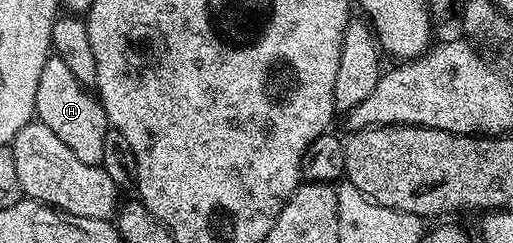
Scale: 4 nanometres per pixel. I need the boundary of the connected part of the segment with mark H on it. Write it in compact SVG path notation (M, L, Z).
M51 55L44 62L44 70L40 70L40 86L36 86L36 106L34 114L37 123L48 126L76 158L85 164L101 165L104 158L104 134L110 126L110 120L106 117L106 111L102 109L102 102L91 89L85 88L80 82L76 82L72 70L60 62L60 58Z

